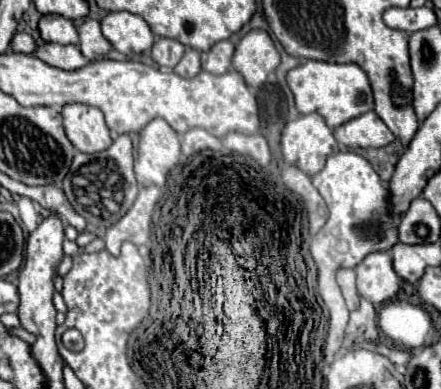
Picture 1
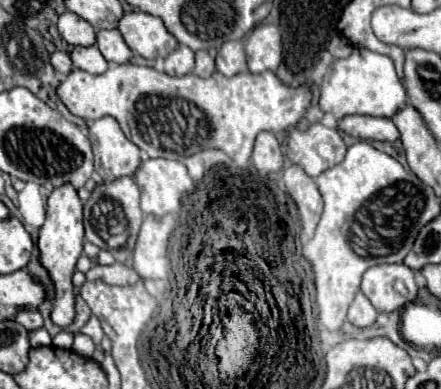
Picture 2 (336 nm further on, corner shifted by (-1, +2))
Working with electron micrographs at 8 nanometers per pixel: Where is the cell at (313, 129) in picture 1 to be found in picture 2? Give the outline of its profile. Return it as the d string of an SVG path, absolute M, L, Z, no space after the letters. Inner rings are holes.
M312 124L306 130L292 128L284 138L284 152L292 164L298 164L300 168L304 168L304 172L308 176L316 178L324 170L328 170L334 164L338 164L340 160L344 160L346 144L344 144L344 140L336 128L326 128L324 124Z

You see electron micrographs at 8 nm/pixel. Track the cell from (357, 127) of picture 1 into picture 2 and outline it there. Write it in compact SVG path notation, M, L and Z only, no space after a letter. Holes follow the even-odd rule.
M344 116L338 122L338 128L344 130L348 136L358 140L388 140L394 142L400 138L398 128L390 118L376 118L376 116Z

